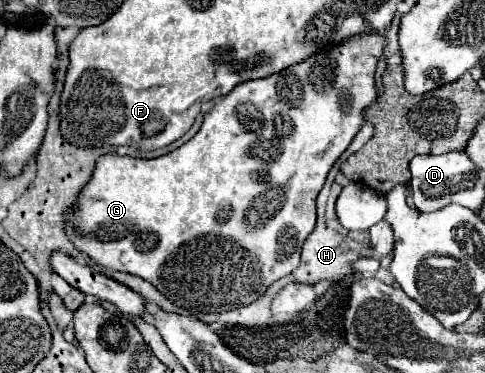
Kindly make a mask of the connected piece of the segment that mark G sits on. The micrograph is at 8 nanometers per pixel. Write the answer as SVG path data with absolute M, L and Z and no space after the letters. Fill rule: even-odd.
M362 33L354 35L350 39L344 39L342 43L336 43L334 47L328 47L324 51L318 51L316 55L280 71L264 79L246 81L234 87L232 93L218 99L212 111L204 115L204 123L200 131L182 147L176 151L162 155L158 159L132 159L132 157L120 157L114 153L102 155L96 161L94 175L90 181L82 187L78 193L78 199L72 205L72 211L66 213L64 229L68 239L74 243L74 247L82 253L86 253L94 263L102 265L108 271L124 271L136 277L142 277L144 281L152 283L166 299L170 299L174 305L184 307L192 313L222 313L230 311L242 305L248 305L262 297L266 289L282 279L288 277L300 263L300 251L306 241L306 237L312 233L316 225L316 197L320 189L324 187L326 175L336 163L336 159L348 149L360 127L364 125L364 111L376 101L376 85L374 85L374 71L376 65L386 49L388 39L382 33Z

